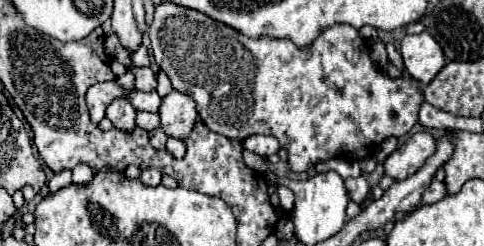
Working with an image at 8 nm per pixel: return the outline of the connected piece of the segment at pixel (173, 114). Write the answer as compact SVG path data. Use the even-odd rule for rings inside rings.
M173 91L171 95L163 97L159 115L161 115L161 129L169 137L185 139L197 121L195 101L185 93Z

